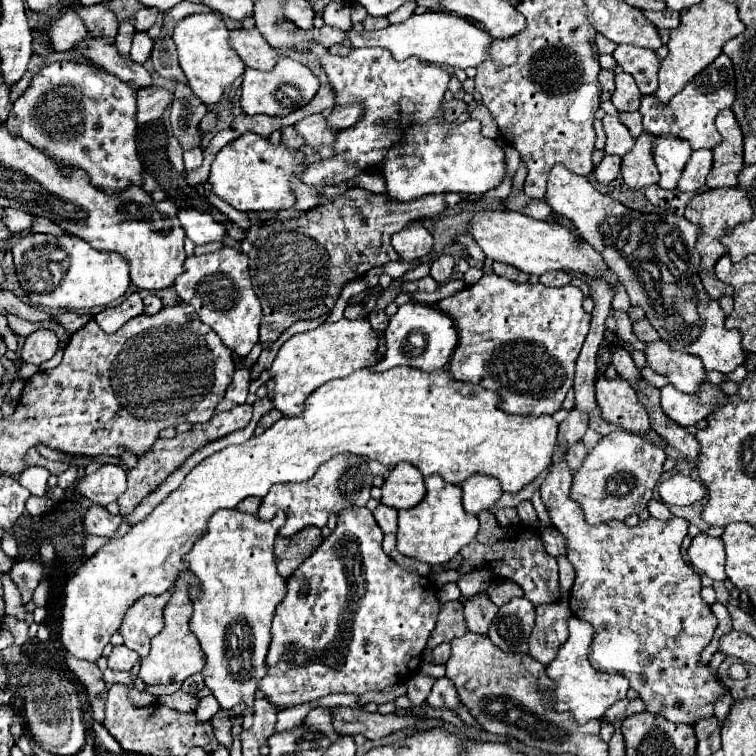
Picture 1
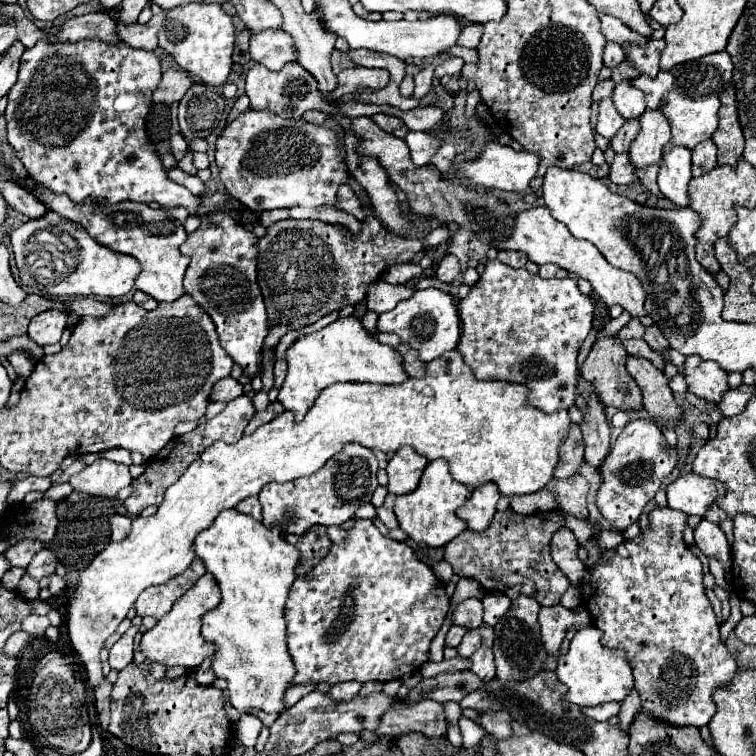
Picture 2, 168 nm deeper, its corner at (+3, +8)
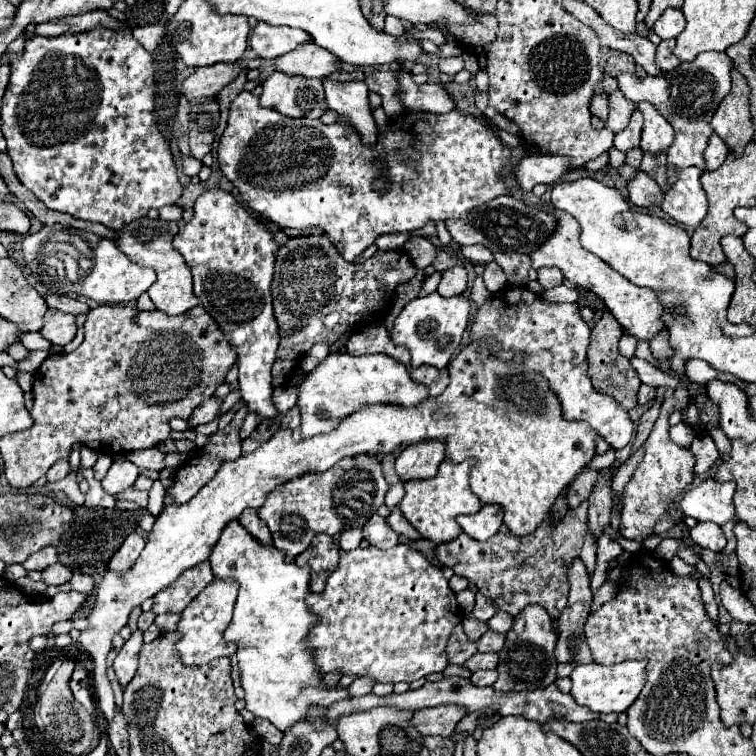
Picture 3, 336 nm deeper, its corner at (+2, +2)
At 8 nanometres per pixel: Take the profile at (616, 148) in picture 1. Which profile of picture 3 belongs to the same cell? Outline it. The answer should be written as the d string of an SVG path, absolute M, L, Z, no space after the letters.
M617 89L615 93L609 95L609 117L605 127L609 127L613 133L619 133L621 129L627 127L633 111L635 111L635 103L625 99L625 95Z

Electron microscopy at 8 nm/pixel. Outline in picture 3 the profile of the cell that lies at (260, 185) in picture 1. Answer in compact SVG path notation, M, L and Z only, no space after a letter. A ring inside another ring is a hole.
M241 91L231 101L217 159L223 175L239 189L247 207L281 227L323 229L347 263L357 263L359 255L381 235L421 229L429 221L465 219L471 209L499 195L509 195L501 171L511 161L511 149L477 117L459 111L437 115L405 109L389 121L389 127L379 131L379 139L371 147L361 141L361 135L349 123L325 125L321 119L291 119L279 115L275 109L261 107L257 95ZM379 177L387 179L385 193L373 187Z

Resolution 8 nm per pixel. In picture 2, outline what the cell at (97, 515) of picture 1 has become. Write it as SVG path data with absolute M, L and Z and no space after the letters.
M114 513L110 515L110 529L112 529L112 539L118 541L118 539L124 539L128 533L130 533L130 525L132 525L132 519L128 515L120 515L120 513Z

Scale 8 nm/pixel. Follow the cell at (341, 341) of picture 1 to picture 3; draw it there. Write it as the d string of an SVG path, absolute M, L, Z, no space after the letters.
M331 353L315 371L311 371L299 387L297 405L301 409L301 437L331 433L339 421L371 403L391 403L401 407L419 405L429 397L423 385L415 385L407 377L403 365L395 365L391 357L363 355L351 357L349 353Z

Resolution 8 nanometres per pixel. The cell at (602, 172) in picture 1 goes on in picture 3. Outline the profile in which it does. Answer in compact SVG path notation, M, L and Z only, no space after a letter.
M639 171L633 181L629 181L627 189L629 189L629 201L637 207L653 209L653 207L661 207L663 203L663 189L643 171Z

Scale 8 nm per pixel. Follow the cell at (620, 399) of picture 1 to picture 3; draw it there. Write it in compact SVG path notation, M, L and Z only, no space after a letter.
M595 311L595 327L591 329L589 349L587 349L587 363L589 363L587 375L591 377L593 387L599 393L611 395L619 405L623 405L629 411L637 405L637 389L639 389L641 381L639 381L639 375L633 369L633 365L629 363L629 359L619 353L617 343L621 339L621 335L623 335L623 329L609 311Z

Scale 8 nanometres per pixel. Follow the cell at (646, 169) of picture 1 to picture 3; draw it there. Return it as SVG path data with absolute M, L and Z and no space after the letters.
M647 101L639 103L637 107L645 117L641 149L645 153L659 153L659 151L669 149L673 141L673 127L669 125L669 121L663 115L659 115L659 111Z

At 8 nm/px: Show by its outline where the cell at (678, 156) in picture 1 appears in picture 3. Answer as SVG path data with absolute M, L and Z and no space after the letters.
M691 167L679 173L679 181L665 193L661 209L677 223L697 227L707 215L707 195L699 183L701 171Z

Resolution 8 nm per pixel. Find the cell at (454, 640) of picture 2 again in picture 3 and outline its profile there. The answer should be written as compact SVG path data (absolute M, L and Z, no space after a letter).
M465 617L463 619L463 629L469 635L469 639L477 641L477 639L481 639L489 631L489 625L479 621L479 619L475 619L475 617Z

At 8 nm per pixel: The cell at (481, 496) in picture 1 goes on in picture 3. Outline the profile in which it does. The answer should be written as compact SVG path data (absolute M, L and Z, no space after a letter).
M483 505L479 513L459 515L457 523L461 529L475 541L487 541L493 537L503 525L503 507L499 505Z

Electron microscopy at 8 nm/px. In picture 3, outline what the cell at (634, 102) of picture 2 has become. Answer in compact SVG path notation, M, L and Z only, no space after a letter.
M635 111L629 125L615 135L613 147L623 151L623 153L639 147L639 143L641 143L641 127L643 127L643 115L639 111Z

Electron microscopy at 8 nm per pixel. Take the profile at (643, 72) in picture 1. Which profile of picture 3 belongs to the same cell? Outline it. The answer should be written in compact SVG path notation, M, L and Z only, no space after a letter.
M665 39L661 41L661 49L657 49L657 65L663 71L673 71L681 65L681 61L673 55L673 47L675 47L675 39Z

